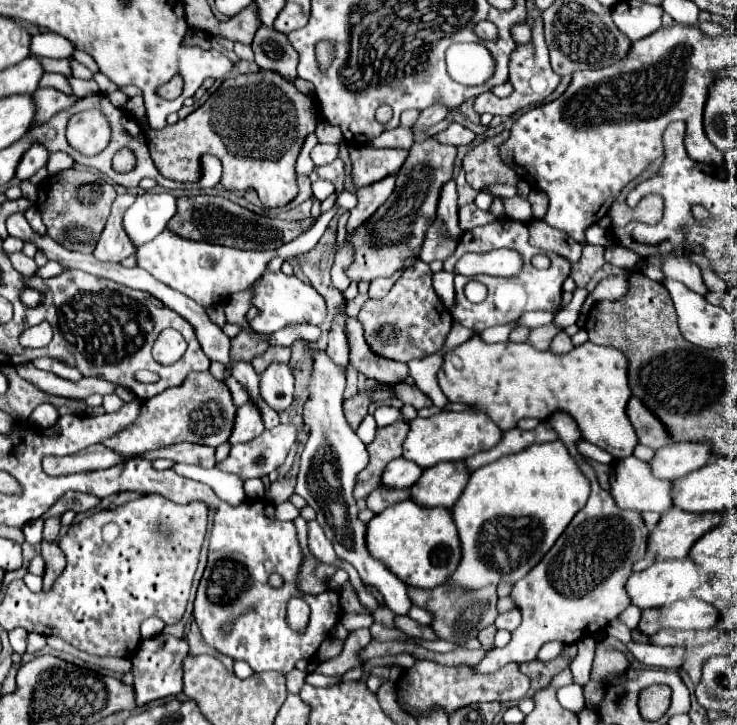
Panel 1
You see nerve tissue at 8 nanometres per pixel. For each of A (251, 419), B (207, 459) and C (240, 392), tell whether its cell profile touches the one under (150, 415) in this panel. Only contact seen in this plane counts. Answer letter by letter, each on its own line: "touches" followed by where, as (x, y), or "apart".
A: touches (233, 425)
B: touches (179, 442)
C: touches (230, 393)

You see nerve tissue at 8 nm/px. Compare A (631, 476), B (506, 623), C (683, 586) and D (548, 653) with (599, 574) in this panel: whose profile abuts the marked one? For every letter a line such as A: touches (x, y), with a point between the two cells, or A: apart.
A: touches (619, 505)
B: touches (522, 619)
C: touches (627, 588)
D: touches (547, 642)

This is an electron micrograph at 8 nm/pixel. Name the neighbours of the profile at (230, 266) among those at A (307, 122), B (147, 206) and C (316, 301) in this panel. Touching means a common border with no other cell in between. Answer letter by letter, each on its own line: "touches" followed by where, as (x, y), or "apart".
A: apart
B: touches (153, 238)
C: touches (257, 278)

